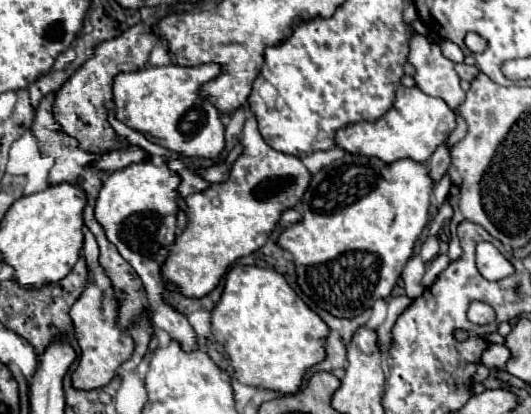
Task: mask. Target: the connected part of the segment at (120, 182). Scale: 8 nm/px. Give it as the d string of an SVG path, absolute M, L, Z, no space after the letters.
M142 162L142 164L130 164L122 170L116 170L108 174L98 200L96 200L96 218L106 230L108 240L118 248L124 260L128 260L136 274L140 276L144 290L148 294L148 312L152 318L152 324L156 328L162 328L170 334L170 338L182 342L186 350L190 346L196 346L198 338L188 324L186 316L180 314L172 304L166 304L164 292L166 292L166 280L162 276L162 264L168 256L168 246L174 244L176 238L176 212L178 212L178 184L180 178L176 172L168 168L168 164L154 164L154 162Z

